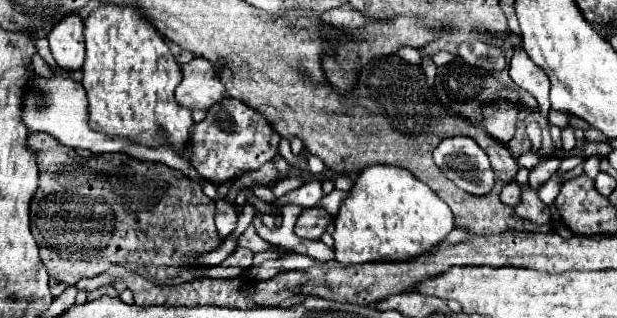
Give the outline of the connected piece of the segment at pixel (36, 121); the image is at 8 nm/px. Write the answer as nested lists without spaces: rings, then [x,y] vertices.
[[[40,75],[34,77],[26,99],[24,99],[24,117],[22,121],[28,125],[32,133],[50,133],[56,137],[62,145],[72,149],[90,149],[92,153],[120,153],[122,149],[130,147],[134,141],[126,137],[110,137],[104,133],[98,133],[88,123],[88,99],[84,93],[84,87],[64,75],[54,75],[52,79],[44,79]]]

